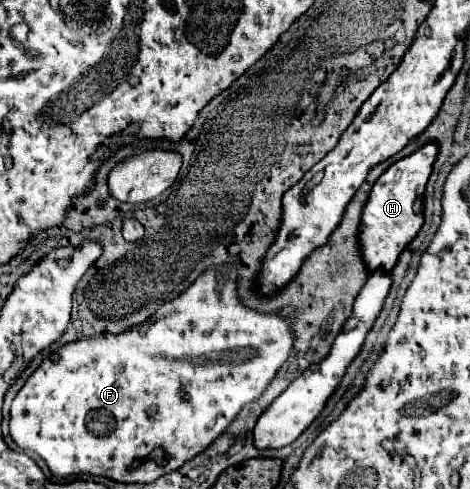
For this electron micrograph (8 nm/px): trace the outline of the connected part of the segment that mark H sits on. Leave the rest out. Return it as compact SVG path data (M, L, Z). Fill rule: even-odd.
M428 141L428 145L422 145L408 157L390 165L388 171L374 183L374 189L364 207L362 225L360 225L362 253L366 257L366 263L370 265L370 271L376 271L380 267L384 267L386 271L392 271L400 253L420 231L424 223L422 197L424 197L426 183L432 175L436 157L438 157L438 145L434 141Z

